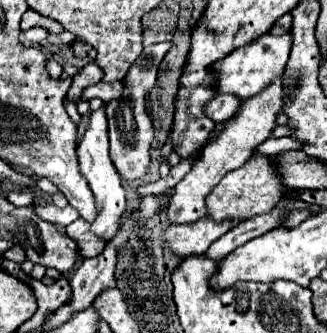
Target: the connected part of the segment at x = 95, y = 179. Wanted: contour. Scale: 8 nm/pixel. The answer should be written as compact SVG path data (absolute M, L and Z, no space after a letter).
M106 104L98 110L90 112L90 124L84 132L78 148L78 162L80 162L80 174L88 180L90 190L94 192L94 202L98 206L98 214L94 222L90 222L90 230L100 236L104 242L112 240L120 228L120 218L126 210L126 192L122 188L122 178L116 174L116 168L108 156L108 118L106 118Z

